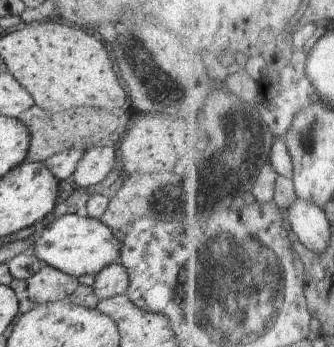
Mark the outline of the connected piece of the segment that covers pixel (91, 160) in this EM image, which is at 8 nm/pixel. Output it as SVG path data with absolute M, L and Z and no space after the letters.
M93 146L85 150L73 173L77 187L88 188L101 183L114 170L117 159L117 147Z

